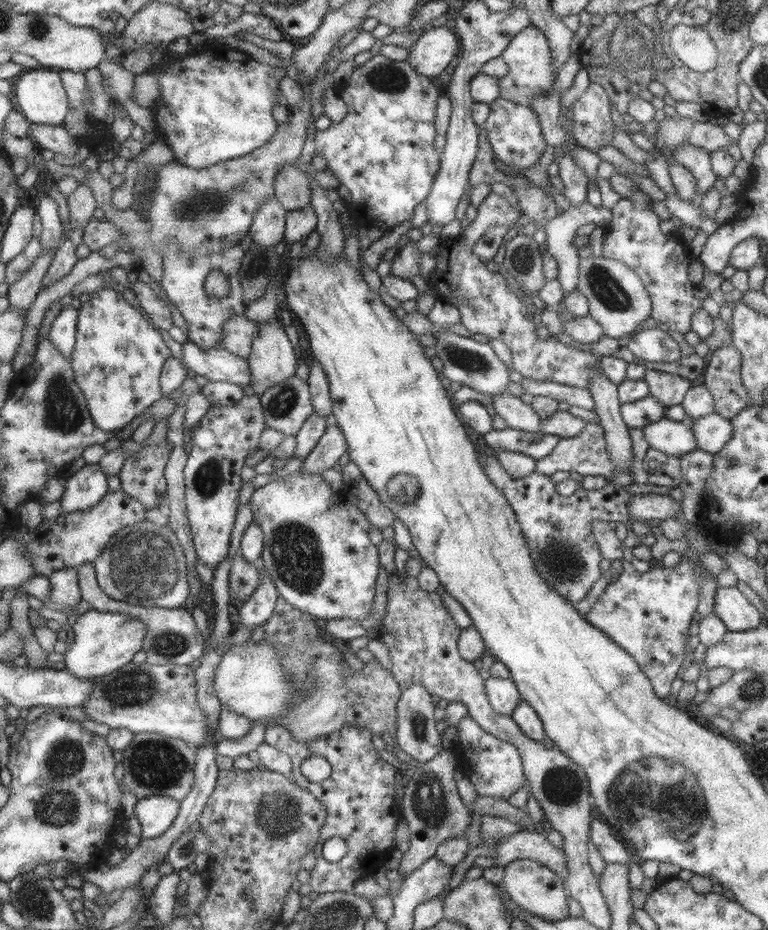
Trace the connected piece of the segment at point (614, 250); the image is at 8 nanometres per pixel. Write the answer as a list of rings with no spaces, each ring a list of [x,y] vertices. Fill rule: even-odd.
[[[624,197],[610,210],[611,220],[601,225],[605,235],[601,257],[621,262],[636,274],[649,296],[653,320],[666,324],[669,330],[685,334],[691,326],[691,315],[701,309],[701,301],[698,302],[692,294],[696,286],[688,280],[688,267],[693,256],[672,234],[661,232],[662,222],[651,207],[640,207]]]

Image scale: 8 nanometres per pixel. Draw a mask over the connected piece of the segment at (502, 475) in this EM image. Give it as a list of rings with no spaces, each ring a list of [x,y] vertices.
[[[491,452],[482,457],[481,462],[489,480],[503,493],[509,508],[513,509],[540,578],[569,603],[574,605],[579,602],[601,574],[599,562],[602,556],[592,535],[592,522],[602,520],[603,522],[625,523],[630,519],[627,503],[631,499],[631,494],[625,490],[625,487],[608,482],[597,490],[578,488],[571,496],[559,496],[555,492],[555,483],[550,480],[549,476],[533,471],[529,476],[513,478],[503,470]]]

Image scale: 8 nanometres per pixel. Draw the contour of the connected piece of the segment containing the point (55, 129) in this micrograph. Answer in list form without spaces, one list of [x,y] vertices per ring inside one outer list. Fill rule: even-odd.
[[[30,123],[28,137],[36,144],[38,150],[51,150],[68,158],[75,156],[79,145],[62,125]]]

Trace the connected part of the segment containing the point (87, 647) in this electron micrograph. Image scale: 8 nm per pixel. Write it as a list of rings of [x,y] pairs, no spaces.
[[[89,610],[77,617],[71,625],[73,641],[64,652],[65,670],[82,679],[105,676],[125,666],[141,648],[146,624],[122,612],[99,612]]]

